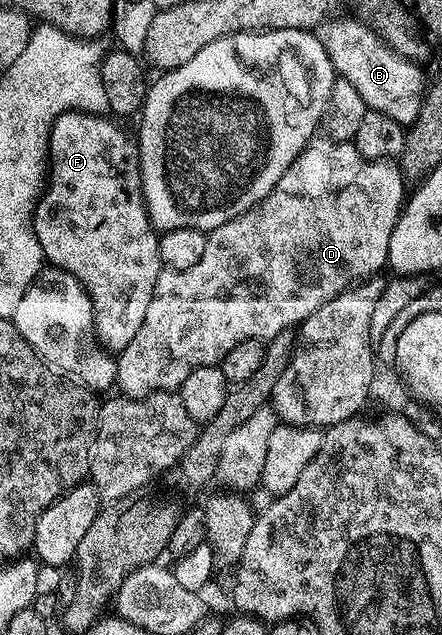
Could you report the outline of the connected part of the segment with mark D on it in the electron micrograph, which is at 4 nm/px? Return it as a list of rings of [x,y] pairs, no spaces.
[[[314,137],[291,161],[287,173],[279,177],[275,189],[261,203],[256,203],[249,211],[244,211],[237,219],[227,221],[219,225],[214,231],[208,232],[207,245],[203,248],[203,257],[191,269],[182,271],[162,270],[161,275],[155,281],[155,289],[151,297],[151,305],[147,305],[147,317],[143,317],[143,325],[139,325],[139,333],[131,337],[131,341],[116,356],[117,360],[117,381],[116,390],[124,398],[142,399],[143,396],[149,395],[153,391],[177,391],[187,377],[200,367],[211,367],[220,364],[221,358],[239,341],[248,339],[260,339],[268,341],[274,339],[279,333],[296,328],[305,322],[311,313],[315,313],[327,301],[331,301],[336,295],[343,291],[348,291],[358,281],[364,281],[370,277],[376,276],[377,271],[383,268],[389,262],[389,246],[391,245],[391,233],[395,229],[397,219],[401,216],[403,204],[407,199],[407,180],[401,173],[401,168],[396,162],[382,161],[380,159],[364,159],[355,148],[352,142],[338,141],[332,137]]]

